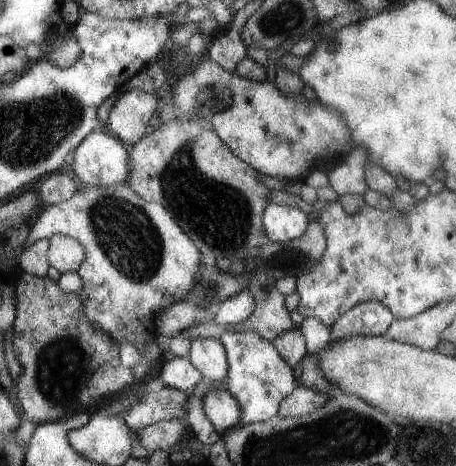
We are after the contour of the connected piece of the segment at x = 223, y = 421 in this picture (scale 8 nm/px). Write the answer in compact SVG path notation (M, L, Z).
M227 388L208 392L204 396L204 410L219 436L222 436L228 428L239 424L241 408Z

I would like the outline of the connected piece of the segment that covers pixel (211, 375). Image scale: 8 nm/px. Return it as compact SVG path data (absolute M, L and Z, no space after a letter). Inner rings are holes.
M192 338L188 361L207 380L227 379L228 362L224 346L214 338Z

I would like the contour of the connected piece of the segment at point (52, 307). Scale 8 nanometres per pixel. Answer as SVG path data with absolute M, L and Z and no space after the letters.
M21 271L18 283L18 294L16 302L16 313L15 320L13 322L13 334L12 334L12 346L14 347L14 354L16 355L16 360L20 362L21 371L16 379L13 380L14 387L18 389L16 394L17 398L20 400L19 404L21 410L23 411L22 415L28 421L34 422L34 424L43 424L44 422L52 422L52 420L61 420L62 418L66 419L67 417L72 417L76 413L80 413L83 409L79 404L79 393L82 388L87 386L87 379L89 376L95 372L104 362L108 362L110 365L119 364L119 348L116 346L115 342L112 342L103 334L96 334L92 324L82 316L82 300L76 293L66 293L57 282L52 280L42 278L40 276L35 276L34 274Z

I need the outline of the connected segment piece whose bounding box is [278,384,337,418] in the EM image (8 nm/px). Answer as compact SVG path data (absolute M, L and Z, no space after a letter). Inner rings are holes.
M299 384L292 394L282 400L278 415L282 418L306 416L318 410L336 392L334 388L332 393L323 393Z

